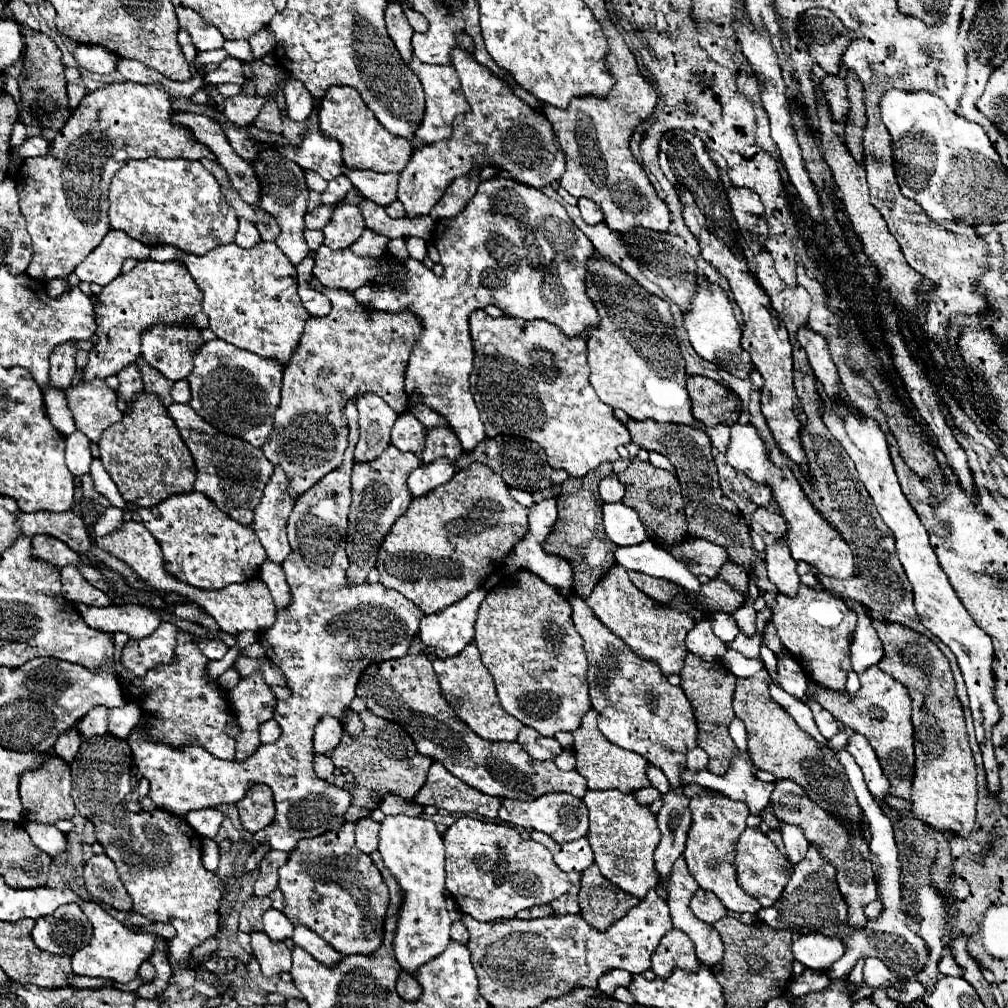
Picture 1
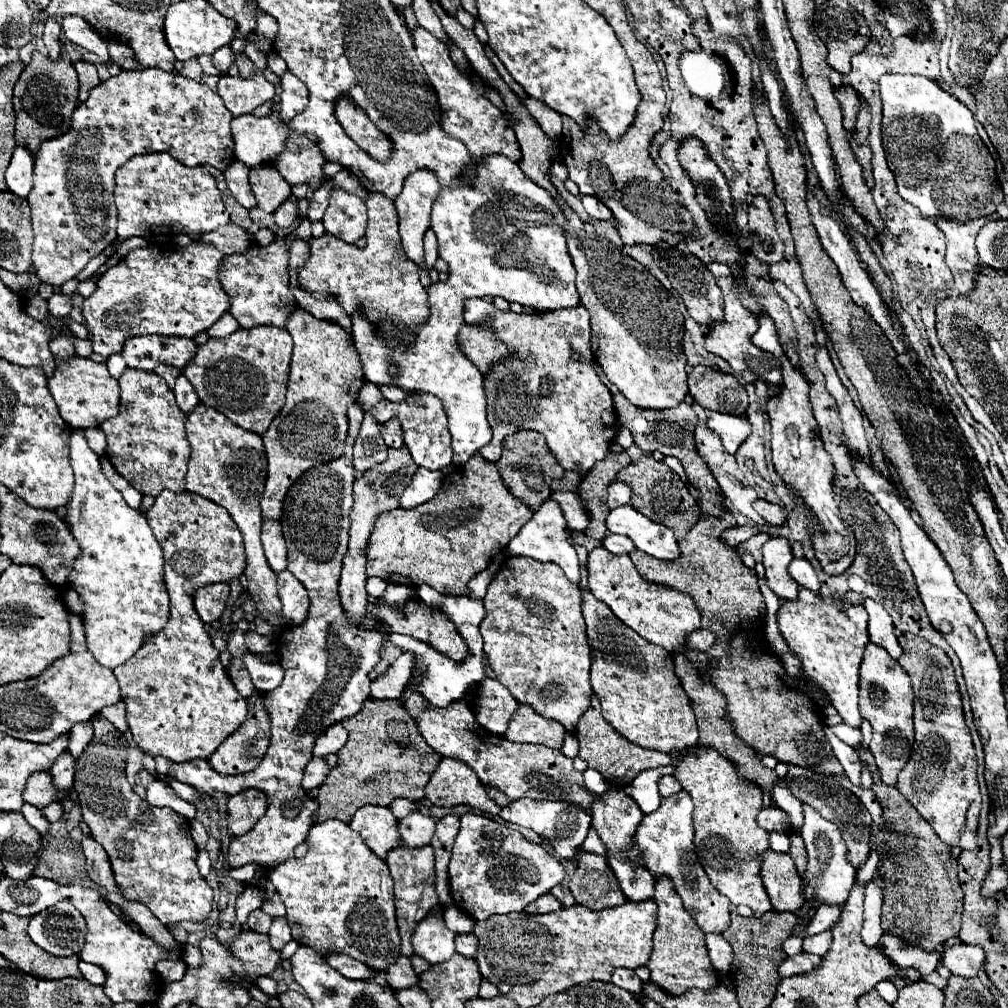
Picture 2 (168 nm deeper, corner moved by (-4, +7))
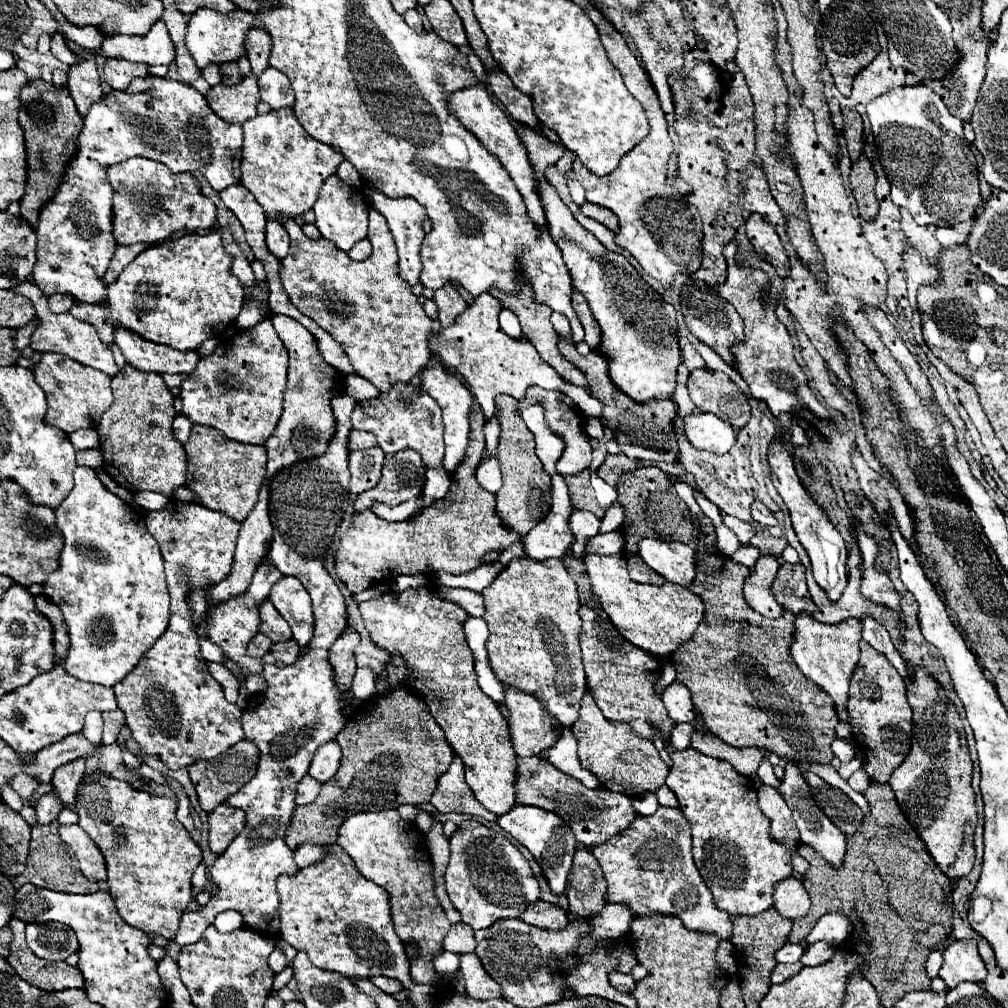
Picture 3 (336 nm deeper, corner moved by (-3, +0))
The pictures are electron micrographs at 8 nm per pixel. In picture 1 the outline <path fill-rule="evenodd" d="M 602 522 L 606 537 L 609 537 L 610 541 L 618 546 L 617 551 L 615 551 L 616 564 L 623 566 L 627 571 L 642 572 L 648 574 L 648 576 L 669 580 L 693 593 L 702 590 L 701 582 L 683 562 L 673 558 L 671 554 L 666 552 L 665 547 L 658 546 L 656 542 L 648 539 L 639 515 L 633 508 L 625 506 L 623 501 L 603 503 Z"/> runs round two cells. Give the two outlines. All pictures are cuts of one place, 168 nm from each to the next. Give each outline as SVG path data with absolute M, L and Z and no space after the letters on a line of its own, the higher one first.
M623 501L603 503L602 522L606 537L618 547L634 546L648 539L639 515Z
M651 539L634 544L634 546L618 547L615 551L616 564L627 571L637 571L676 583L693 593L702 590L702 584L683 564L666 552L665 547L658 546Z

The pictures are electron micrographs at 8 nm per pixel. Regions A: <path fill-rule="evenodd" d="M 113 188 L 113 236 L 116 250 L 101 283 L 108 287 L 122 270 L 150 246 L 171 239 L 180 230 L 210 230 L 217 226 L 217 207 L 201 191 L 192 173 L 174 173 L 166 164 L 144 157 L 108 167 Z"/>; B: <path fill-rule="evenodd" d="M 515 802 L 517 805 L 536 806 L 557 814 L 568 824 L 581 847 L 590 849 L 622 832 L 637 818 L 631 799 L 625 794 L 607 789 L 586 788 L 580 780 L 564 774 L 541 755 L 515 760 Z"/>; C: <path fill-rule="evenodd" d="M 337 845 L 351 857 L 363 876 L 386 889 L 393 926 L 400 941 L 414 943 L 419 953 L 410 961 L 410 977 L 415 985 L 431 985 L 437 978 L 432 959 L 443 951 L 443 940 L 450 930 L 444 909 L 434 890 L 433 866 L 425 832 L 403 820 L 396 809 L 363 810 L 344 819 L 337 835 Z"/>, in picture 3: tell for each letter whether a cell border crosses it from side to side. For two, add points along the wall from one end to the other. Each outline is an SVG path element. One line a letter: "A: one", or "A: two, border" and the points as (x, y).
A: two, border (160, 241), (138, 243), (117, 245)
B: one
C: one

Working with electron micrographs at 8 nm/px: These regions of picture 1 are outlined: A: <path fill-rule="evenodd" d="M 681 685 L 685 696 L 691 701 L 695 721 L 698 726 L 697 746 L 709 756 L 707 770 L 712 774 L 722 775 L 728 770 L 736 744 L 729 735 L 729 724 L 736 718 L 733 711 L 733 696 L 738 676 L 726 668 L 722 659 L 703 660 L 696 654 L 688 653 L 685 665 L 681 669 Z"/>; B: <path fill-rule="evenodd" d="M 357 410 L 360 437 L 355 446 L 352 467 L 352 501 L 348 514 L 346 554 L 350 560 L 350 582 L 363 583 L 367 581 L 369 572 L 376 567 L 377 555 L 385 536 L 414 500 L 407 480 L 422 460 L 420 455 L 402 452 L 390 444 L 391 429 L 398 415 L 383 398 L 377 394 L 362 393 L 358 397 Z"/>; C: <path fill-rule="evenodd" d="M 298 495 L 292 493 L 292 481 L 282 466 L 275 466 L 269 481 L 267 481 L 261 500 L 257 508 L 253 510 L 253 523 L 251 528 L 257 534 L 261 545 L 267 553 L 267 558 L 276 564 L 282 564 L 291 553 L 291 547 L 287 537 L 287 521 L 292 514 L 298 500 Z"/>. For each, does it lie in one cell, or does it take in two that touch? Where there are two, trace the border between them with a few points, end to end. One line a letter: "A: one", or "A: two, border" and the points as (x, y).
A: one
B: two, border (389, 443), (378, 456), (368, 461), (354, 461)
C: one

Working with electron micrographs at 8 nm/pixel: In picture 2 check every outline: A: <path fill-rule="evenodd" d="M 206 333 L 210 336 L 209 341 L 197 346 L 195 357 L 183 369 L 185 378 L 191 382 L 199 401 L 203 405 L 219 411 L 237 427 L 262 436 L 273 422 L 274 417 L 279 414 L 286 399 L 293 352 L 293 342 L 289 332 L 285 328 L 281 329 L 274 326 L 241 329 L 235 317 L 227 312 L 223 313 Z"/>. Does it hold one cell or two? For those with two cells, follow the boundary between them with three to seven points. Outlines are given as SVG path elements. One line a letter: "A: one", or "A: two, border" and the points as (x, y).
A: two, border (240, 328), (226, 336), (220, 338), (212, 336), (210, 338)

